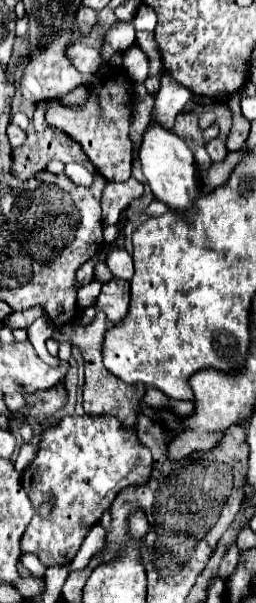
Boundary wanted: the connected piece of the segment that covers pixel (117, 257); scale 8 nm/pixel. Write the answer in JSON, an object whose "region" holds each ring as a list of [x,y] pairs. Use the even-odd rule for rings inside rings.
{"region":[[[110,247],[108,257],[106,257],[106,265],[110,267],[114,279],[124,279],[130,281],[134,267],[132,267],[132,257],[122,249],[122,247]]]}

